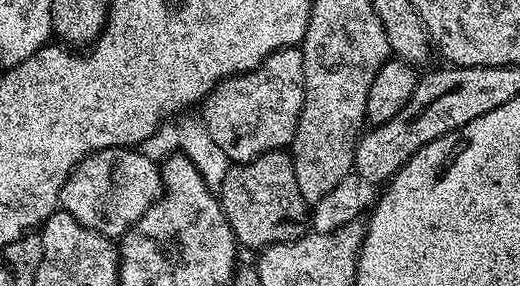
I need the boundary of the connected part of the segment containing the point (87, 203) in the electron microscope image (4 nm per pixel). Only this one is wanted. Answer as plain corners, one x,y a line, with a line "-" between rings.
111,146
108,150
88,155
68,173
68,179
62,184
59,209
65,210
67,214
74,216
74,220
78,220
78,224
94,232
104,234
113,240
123,238
124,233
162,197
161,167
157,163
155,166
152,163
155,161
147,153
139,154
140,152
136,148

